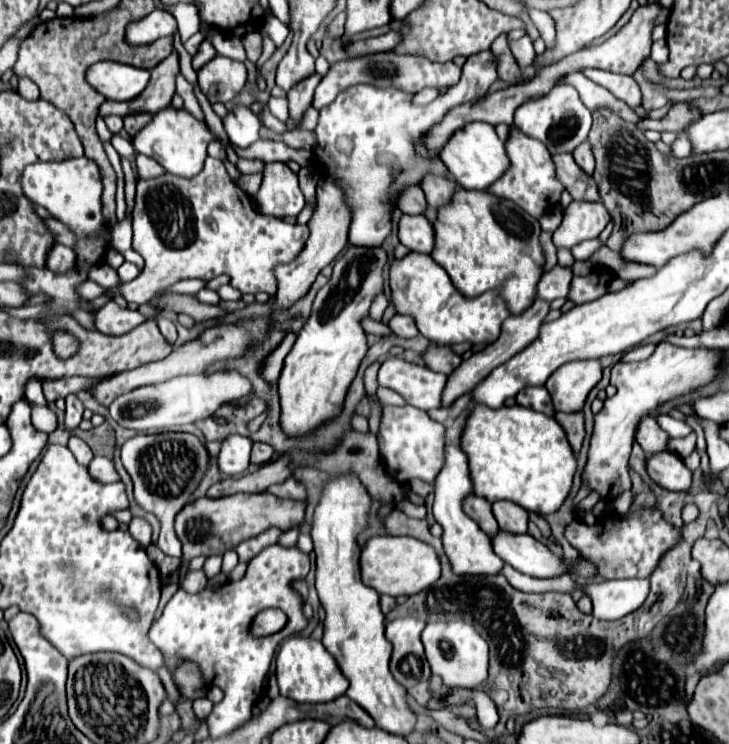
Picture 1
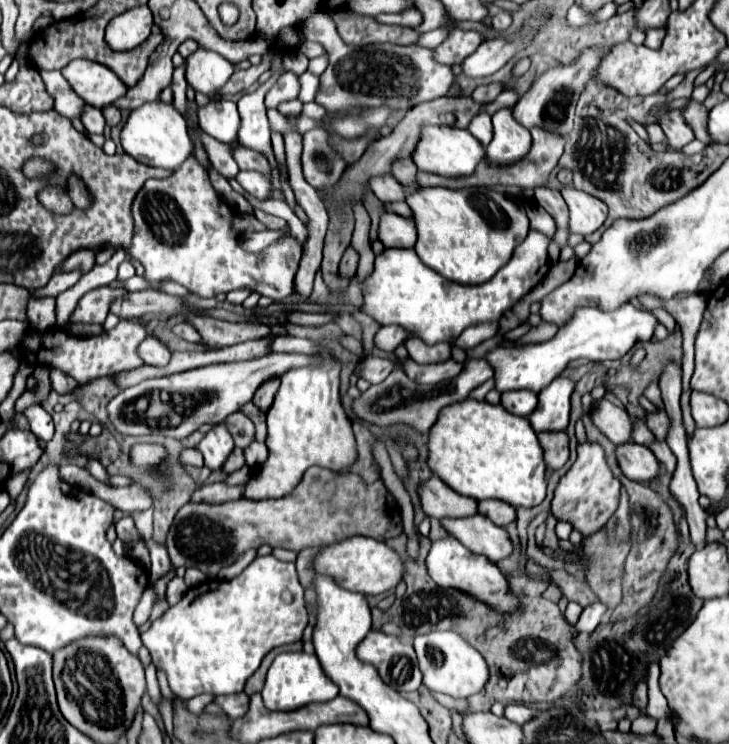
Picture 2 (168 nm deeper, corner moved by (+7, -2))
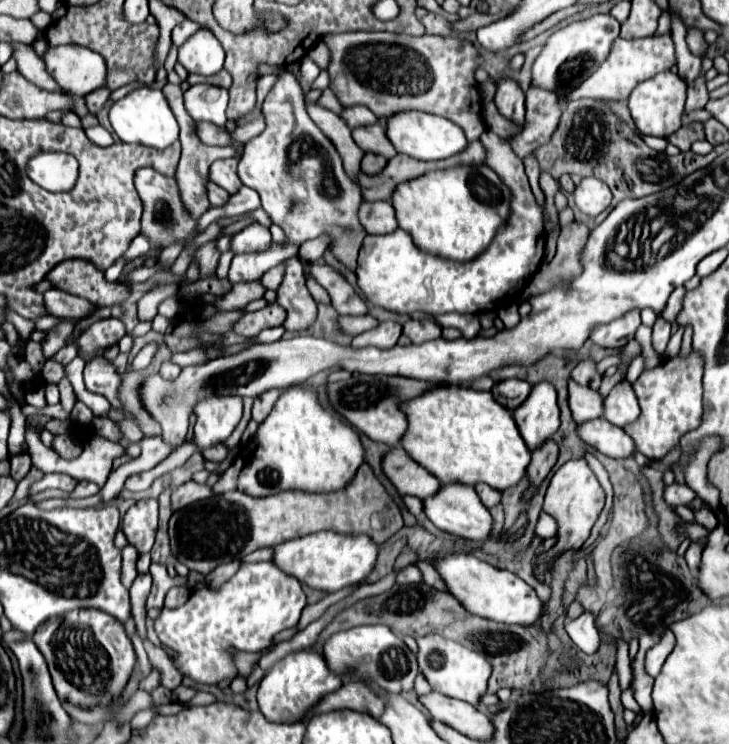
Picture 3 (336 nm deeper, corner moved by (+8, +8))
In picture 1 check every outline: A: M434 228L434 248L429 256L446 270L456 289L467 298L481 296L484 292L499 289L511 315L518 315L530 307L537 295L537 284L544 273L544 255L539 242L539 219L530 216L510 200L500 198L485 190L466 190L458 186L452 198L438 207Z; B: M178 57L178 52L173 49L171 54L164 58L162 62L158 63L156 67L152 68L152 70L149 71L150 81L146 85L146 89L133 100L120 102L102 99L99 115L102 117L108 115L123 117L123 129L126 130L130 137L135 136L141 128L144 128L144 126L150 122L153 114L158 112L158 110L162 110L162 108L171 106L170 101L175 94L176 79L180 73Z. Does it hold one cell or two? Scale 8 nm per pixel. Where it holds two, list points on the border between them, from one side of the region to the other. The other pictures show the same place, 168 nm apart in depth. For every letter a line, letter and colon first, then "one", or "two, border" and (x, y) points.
A: one
B: two, border (151, 115), (147, 112), (135, 112), (128, 113), (123, 117)

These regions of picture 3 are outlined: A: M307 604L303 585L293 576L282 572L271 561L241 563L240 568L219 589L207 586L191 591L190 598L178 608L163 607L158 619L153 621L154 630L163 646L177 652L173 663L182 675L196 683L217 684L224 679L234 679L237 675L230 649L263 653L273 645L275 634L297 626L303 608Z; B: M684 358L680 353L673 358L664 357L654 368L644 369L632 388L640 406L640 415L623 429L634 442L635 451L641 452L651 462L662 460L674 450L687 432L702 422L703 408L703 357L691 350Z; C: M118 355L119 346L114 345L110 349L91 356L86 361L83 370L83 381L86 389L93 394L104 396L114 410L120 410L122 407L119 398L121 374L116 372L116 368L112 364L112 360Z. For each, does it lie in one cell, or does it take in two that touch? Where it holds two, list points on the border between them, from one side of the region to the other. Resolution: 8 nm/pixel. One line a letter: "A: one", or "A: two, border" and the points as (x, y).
A: one
B: one
C: one

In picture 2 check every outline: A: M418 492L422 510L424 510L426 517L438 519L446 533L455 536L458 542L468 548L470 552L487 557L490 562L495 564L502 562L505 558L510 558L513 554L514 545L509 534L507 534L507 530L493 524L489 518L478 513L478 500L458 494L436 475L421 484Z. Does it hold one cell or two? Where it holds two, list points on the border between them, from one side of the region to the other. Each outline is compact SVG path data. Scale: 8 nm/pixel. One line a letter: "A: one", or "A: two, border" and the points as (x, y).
A: two, border (478, 513), (466, 517), (461, 516), (439, 520)

